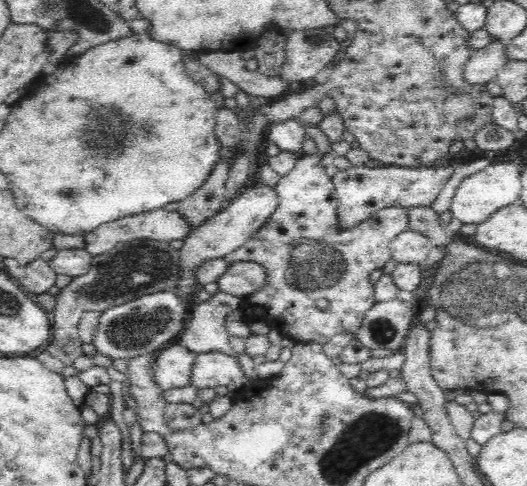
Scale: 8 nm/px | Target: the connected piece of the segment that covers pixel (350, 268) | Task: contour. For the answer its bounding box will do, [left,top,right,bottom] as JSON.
[224,151,409,345]

